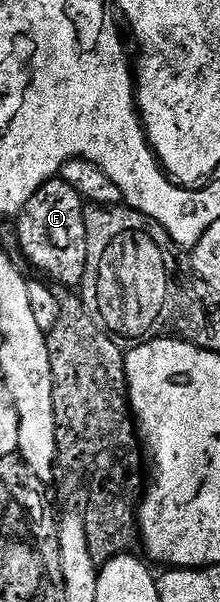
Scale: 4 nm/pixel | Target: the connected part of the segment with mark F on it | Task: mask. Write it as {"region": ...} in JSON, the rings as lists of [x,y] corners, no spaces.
{"region":[[[61,177],[51,178],[50,181],[44,183],[34,195],[32,200],[28,200],[28,204],[22,209],[21,214],[16,219],[16,233],[18,235],[18,245],[21,253],[26,253],[26,258],[38,270],[43,270],[47,274],[47,279],[55,278],[62,286],[74,286],[74,288],[81,287],[82,281],[86,276],[86,221],[84,220],[84,200],[76,192],[76,188],[72,188],[72,184],[62,181]]]}

